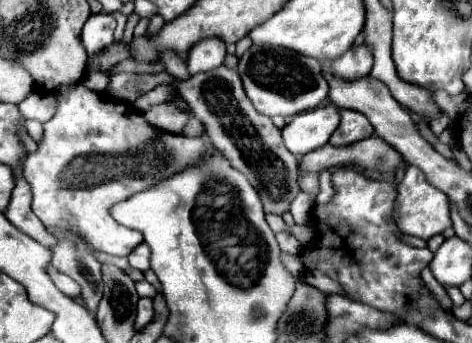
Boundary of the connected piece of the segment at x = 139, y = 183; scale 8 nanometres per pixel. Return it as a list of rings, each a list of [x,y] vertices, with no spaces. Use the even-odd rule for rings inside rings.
[[[84,84],[64,86],[54,92],[58,100],[56,114],[44,124],[44,136],[38,142],[36,152],[32,152],[24,162],[24,178],[32,186],[34,214],[50,226],[62,226],[76,230],[80,236],[86,238],[96,250],[112,254],[112,256],[128,256],[132,248],[142,242],[142,234],[132,232],[130,228],[118,224],[110,208],[142,190],[162,184],[164,180],[184,172],[190,166],[196,166],[202,158],[206,158],[210,142],[208,138],[190,138],[184,134],[172,134],[166,130],[158,130],[150,126],[132,104],[116,102],[114,98],[102,96],[94,90],[88,90]]]

